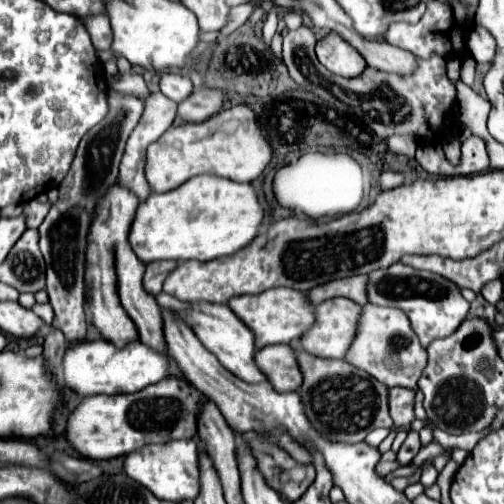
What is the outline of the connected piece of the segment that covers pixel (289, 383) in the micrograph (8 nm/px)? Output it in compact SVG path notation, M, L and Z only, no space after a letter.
M268 345L256 351L256 363L278 391L298 391L304 375L290 345Z

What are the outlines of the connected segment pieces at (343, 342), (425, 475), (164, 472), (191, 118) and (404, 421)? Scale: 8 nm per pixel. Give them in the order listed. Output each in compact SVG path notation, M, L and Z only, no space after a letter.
M336 297L316 305L316 323L300 339L302 349L316 357L344 359L348 345L356 339L360 313L362 307L346 297Z
M426 461L426 463L422 465L422 477L420 477L420 483L422 483L424 487L432 487L432 485L436 483L436 479L438 479L438 471L430 465L430 461Z
M170 441L164 445L146 445L136 453L126 455L124 471L128 477L144 485L162 501L182 503L186 499L194 501L200 493L200 461L198 445L194 441Z
M204 87L200 91L194 91L182 103L178 103L178 117L184 123L200 123L218 113L220 109L222 109L222 91Z
M392 387L390 389L390 417L394 419L394 427L406 429L416 419L414 415L414 391Z

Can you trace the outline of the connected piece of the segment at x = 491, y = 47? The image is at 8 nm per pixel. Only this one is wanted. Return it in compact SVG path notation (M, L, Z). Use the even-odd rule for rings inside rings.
M476 25L472 29L472 35L470 35L468 51L472 53L472 59L476 63L480 63L480 61L492 63L494 61L494 55L496 55L496 39L484 27Z

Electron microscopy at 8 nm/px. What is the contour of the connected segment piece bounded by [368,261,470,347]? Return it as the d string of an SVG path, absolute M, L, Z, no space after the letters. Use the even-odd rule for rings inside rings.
M400 261L388 269L378 269L378 271L370 273L368 299L374 305L402 309L408 315L412 329L416 331L422 347L428 347L428 343L432 339L440 337L440 327L442 327L442 337L450 335L458 327L458 323L464 321L464 317L470 311L470 303L462 297L460 289L456 285L452 285L452 281L448 281L436 273L430 273L430 271L412 269ZM440 309L446 309L446 311L440 315Z

